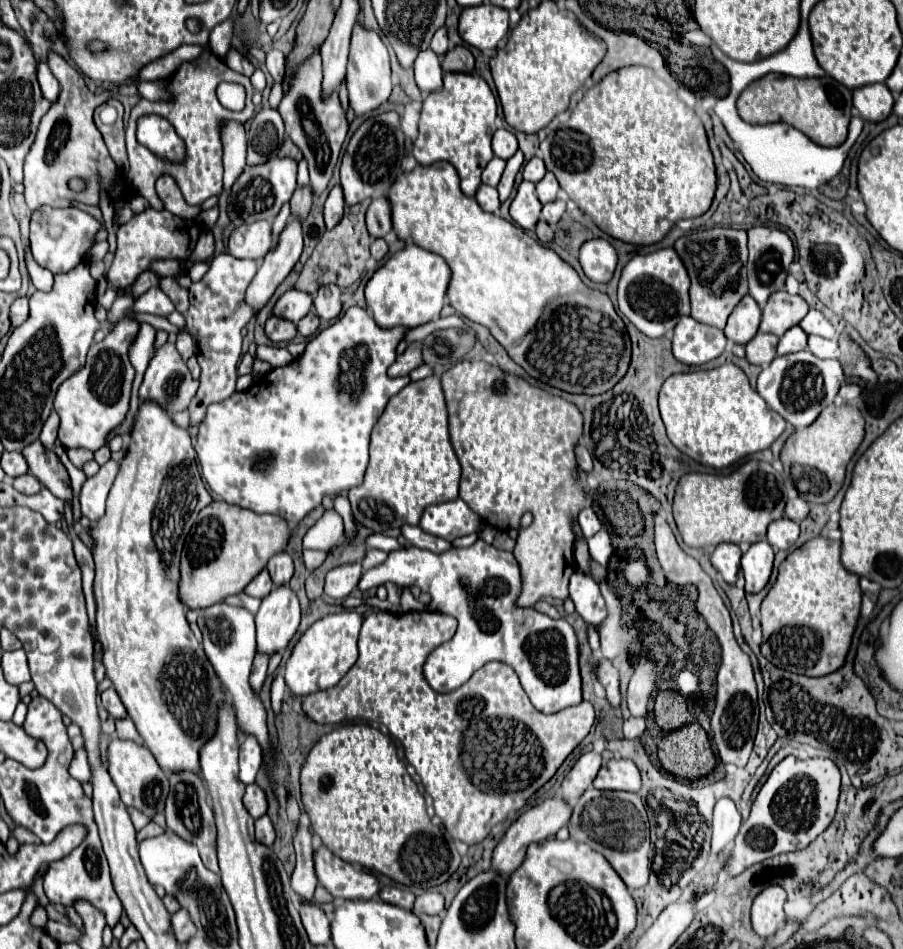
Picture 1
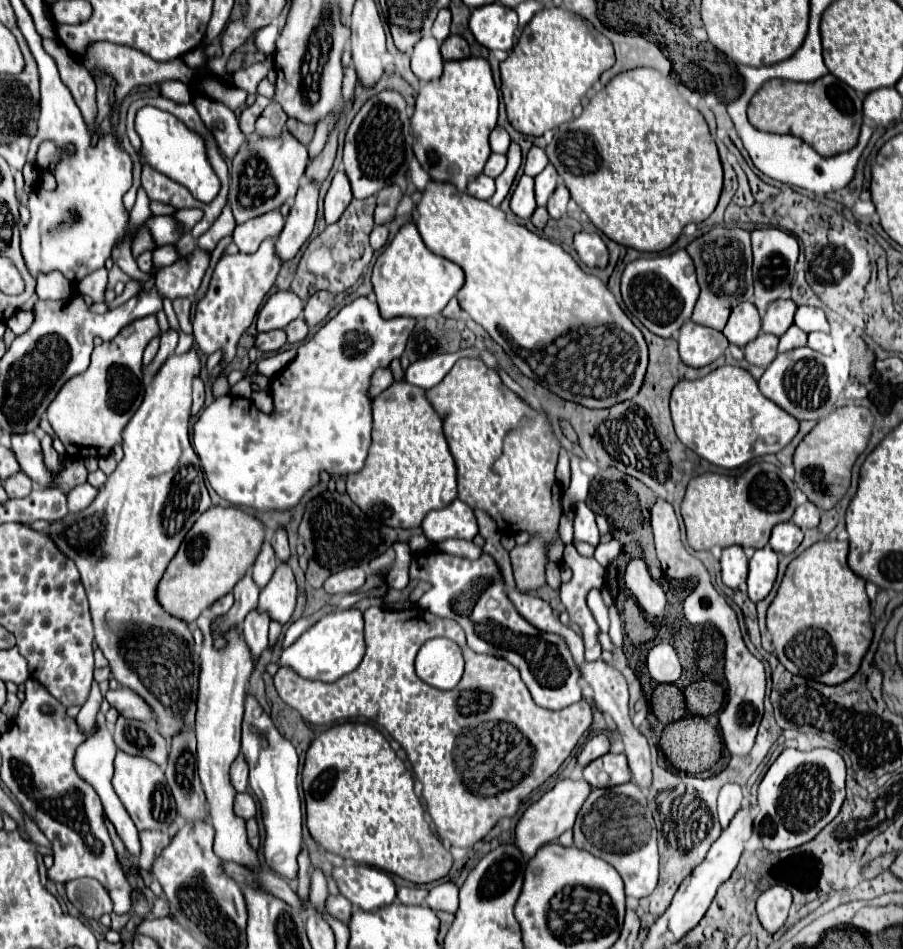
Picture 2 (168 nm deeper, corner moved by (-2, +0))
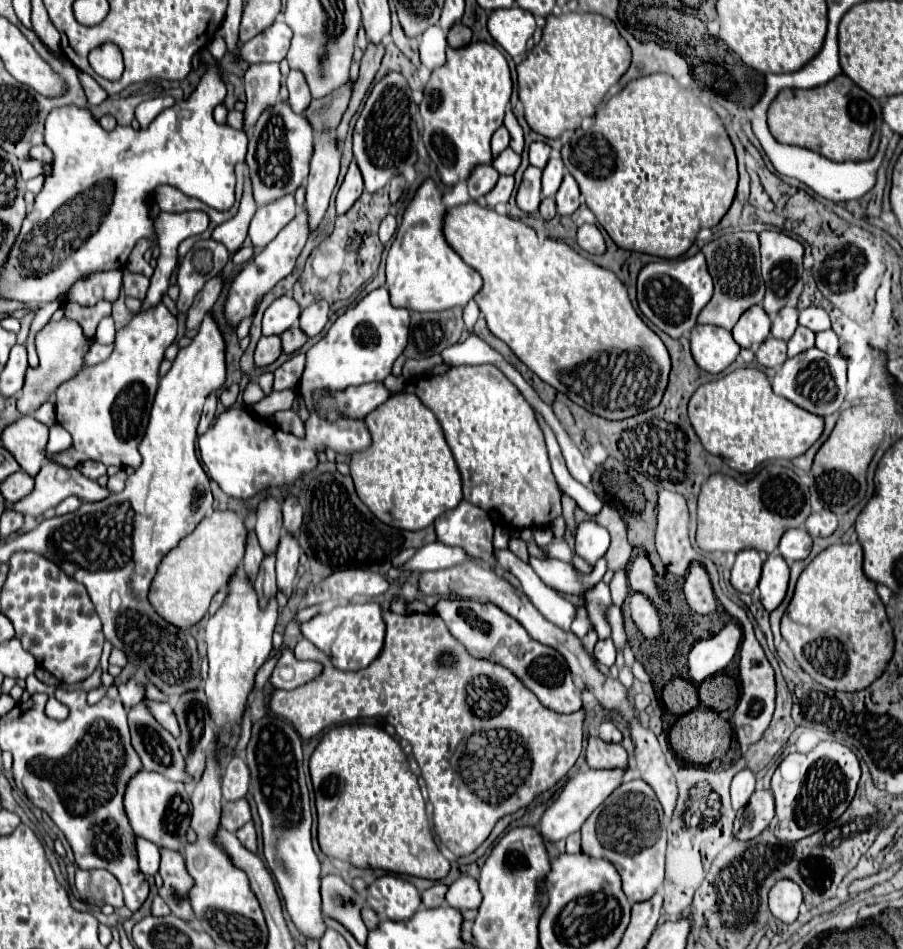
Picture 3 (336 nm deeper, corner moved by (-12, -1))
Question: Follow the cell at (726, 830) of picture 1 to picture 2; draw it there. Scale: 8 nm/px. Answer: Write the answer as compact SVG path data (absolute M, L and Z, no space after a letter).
M726 783L720 789L720 797L718 797L718 819L720 819L722 827L726 827L730 823L730 819L736 815L736 811L742 807L742 799L744 799L744 791L736 783Z

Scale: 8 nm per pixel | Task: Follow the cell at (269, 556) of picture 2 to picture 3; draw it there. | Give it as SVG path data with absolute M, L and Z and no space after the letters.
M268 498L260 502L258 512L256 512L256 536L260 540L260 546L266 556L276 554L280 538L284 534L282 528L282 510L280 504L274 498Z

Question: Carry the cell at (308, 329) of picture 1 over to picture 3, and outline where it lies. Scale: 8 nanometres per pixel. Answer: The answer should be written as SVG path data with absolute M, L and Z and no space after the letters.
M294 324L292 328L288 328L288 332L284 332L280 338L282 338L282 350L284 350L286 354L294 354L294 352L300 350L300 348L306 344L306 340L308 340L308 336L304 336L304 332L300 330L298 324Z

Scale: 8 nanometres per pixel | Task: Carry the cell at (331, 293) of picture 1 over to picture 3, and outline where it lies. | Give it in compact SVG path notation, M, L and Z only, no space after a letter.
M318 300L314 304L310 304L308 308L302 310L300 314L300 328L304 330L306 336L316 336L324 330L326 322L328 322L328 316L330 316L330 306L328 302L324 300Z

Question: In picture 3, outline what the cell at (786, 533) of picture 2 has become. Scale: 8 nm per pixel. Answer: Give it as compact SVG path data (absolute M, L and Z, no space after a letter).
M792 528L784 532L778 552L790 564L796 560L804 560L810 554L810 548L812 548L812 536L804 528Z

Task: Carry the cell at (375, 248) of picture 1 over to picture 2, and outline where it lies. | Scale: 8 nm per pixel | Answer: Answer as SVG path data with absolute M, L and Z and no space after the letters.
M376 225L370 233L372 249L376 249L376 251L382 249L386 245L386 241L388 241L388 225Z

